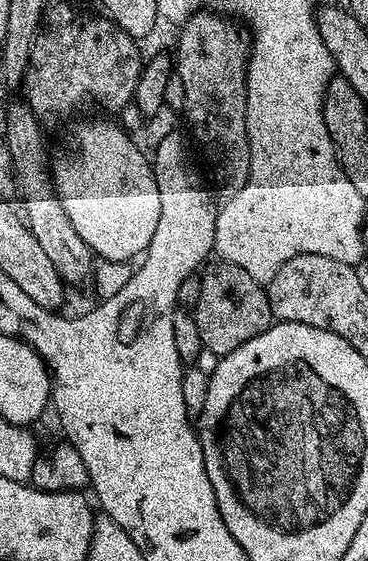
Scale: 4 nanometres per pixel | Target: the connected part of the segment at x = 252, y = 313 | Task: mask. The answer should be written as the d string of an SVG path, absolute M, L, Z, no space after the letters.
M221 260L215 263L215 266L207 265L201 271L200 300L196 300L192 313L196 328L200 328L203 347L211 350L214 356L221 356L260 336L260 332L267 330L275 321L275 316L263 283L252 280L251 274L244 272L244 268L236 268L236 264Z

